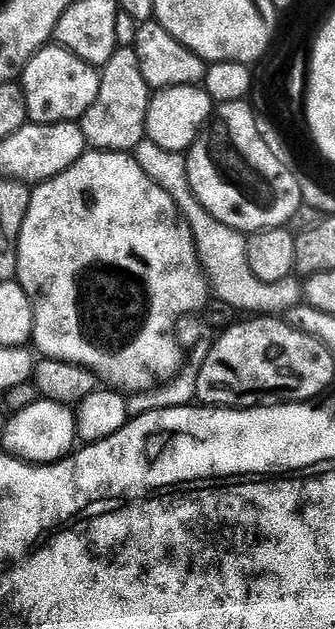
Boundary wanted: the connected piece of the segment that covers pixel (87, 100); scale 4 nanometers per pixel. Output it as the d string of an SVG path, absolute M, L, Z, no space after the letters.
M46 45L35 52L22 68L20 82L28 101L28 117L31 123L72 123L96 101L96 93L102 80L99 68L76 57L68 49Z

